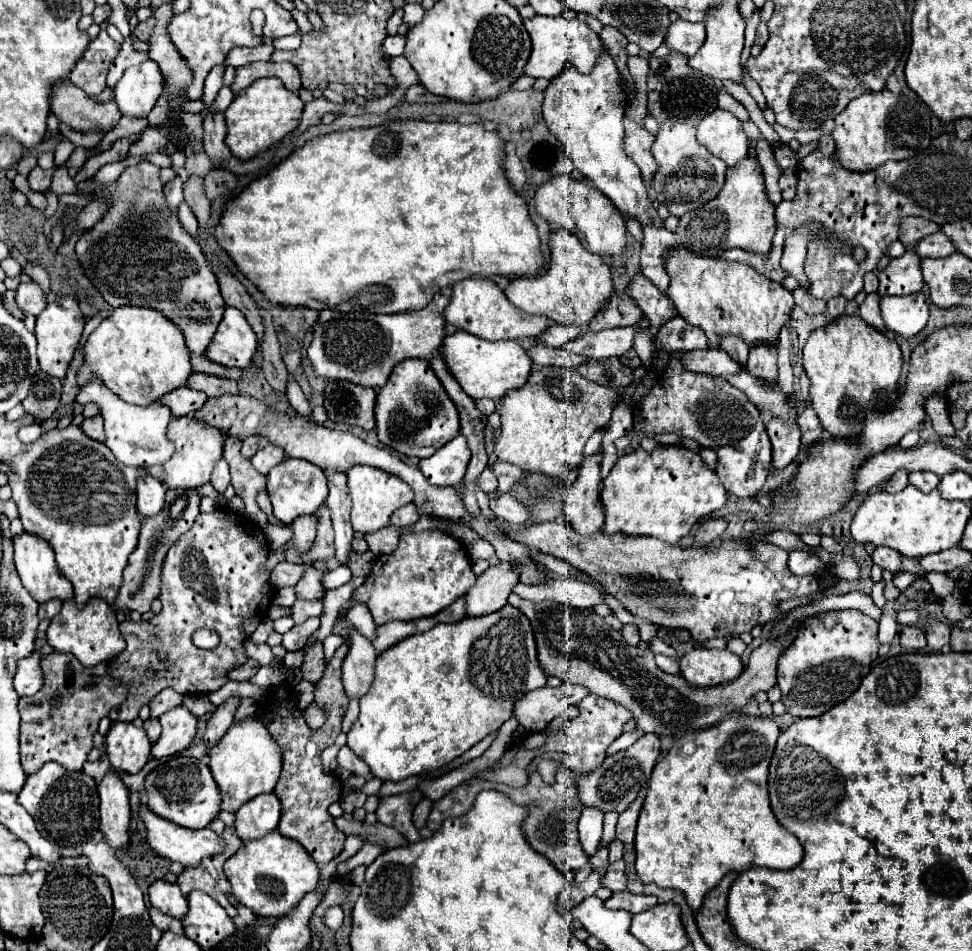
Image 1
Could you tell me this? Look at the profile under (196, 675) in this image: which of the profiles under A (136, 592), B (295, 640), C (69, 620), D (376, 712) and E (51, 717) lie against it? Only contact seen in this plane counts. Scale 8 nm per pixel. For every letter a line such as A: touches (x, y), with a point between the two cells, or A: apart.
A: touches (169, 549)
B: apart
C: touches (124, 646)
D: apart
E: touches (116, 683)

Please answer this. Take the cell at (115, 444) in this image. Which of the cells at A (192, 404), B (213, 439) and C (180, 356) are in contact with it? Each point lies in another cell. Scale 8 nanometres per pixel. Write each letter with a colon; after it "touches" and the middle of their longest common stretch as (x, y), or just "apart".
A: touches (167, 408)
B: touches (171, 442)
C: touches (117, 395)

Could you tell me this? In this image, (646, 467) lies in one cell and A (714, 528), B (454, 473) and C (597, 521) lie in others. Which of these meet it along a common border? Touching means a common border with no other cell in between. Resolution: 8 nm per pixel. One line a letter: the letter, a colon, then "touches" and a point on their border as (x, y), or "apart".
A: touches (701, 520)
B: apart
C: touches (602, 505)

